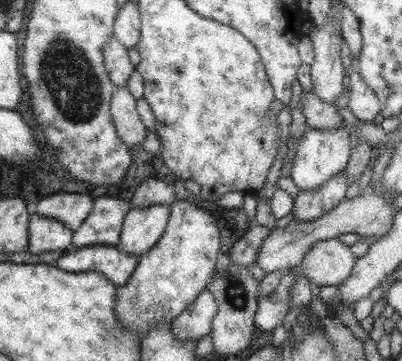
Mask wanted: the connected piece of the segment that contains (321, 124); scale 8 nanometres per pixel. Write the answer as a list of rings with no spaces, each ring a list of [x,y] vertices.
[[[301,92],[298,107],[306,118],[307,128],[316,131],[338,131],[345,129],[342,118],[334,104],[321,100],[314,92]]]

